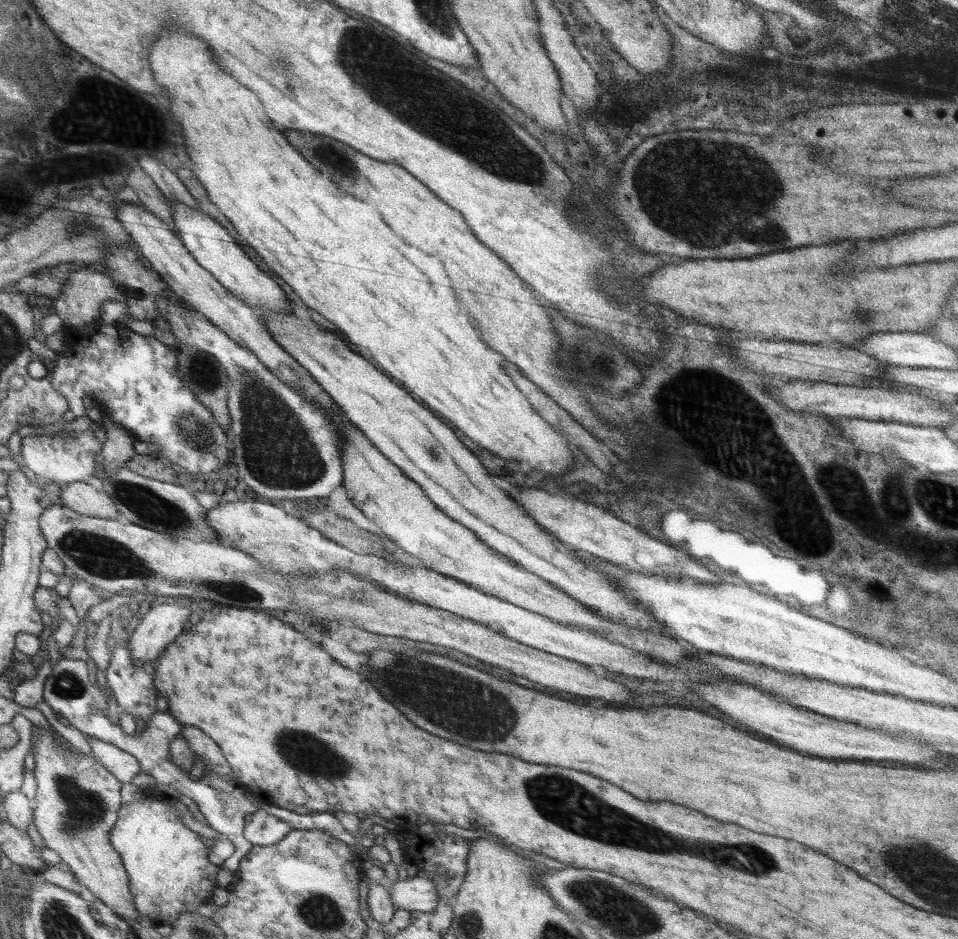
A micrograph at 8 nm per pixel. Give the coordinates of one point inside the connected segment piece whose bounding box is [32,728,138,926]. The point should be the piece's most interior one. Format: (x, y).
(77, 801)

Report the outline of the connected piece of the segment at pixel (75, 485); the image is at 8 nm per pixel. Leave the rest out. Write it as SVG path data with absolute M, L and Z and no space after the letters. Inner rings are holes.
M68 482L62 484L60 499L68 508L98 518L112 518L118 516L118 509L112 499L102 490L98 491L85 482Z

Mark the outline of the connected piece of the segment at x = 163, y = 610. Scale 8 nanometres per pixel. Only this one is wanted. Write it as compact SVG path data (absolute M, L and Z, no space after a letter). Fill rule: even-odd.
M164 599L140 616L142 622L128 638L134 663L153 661L184 630L184 623L192 614L192 606L181 599Z

